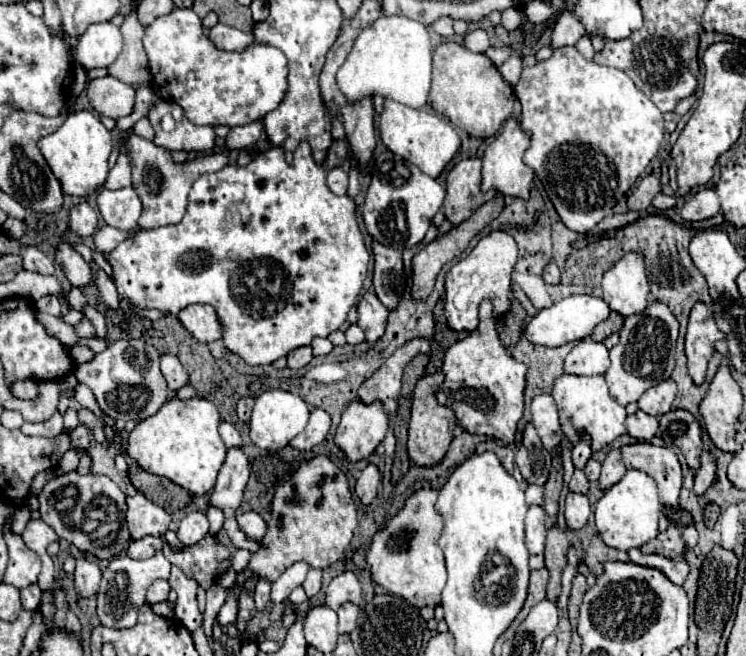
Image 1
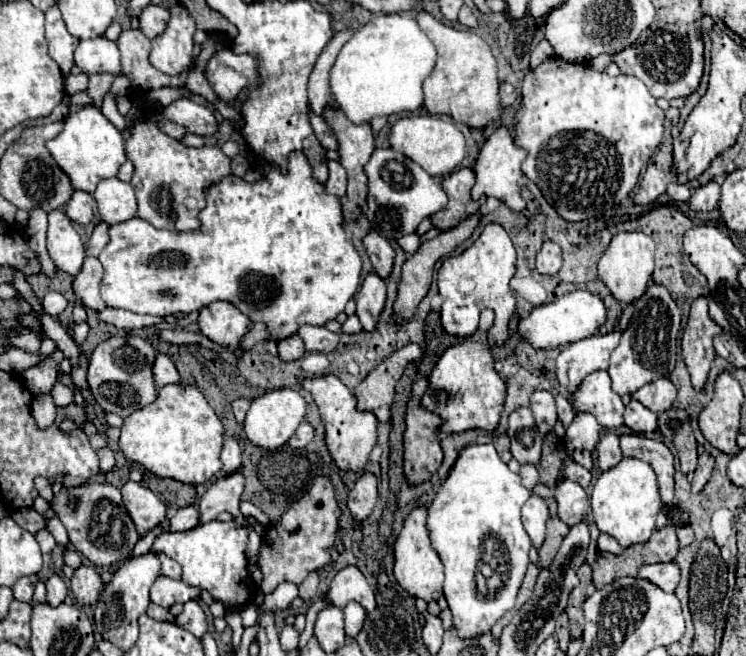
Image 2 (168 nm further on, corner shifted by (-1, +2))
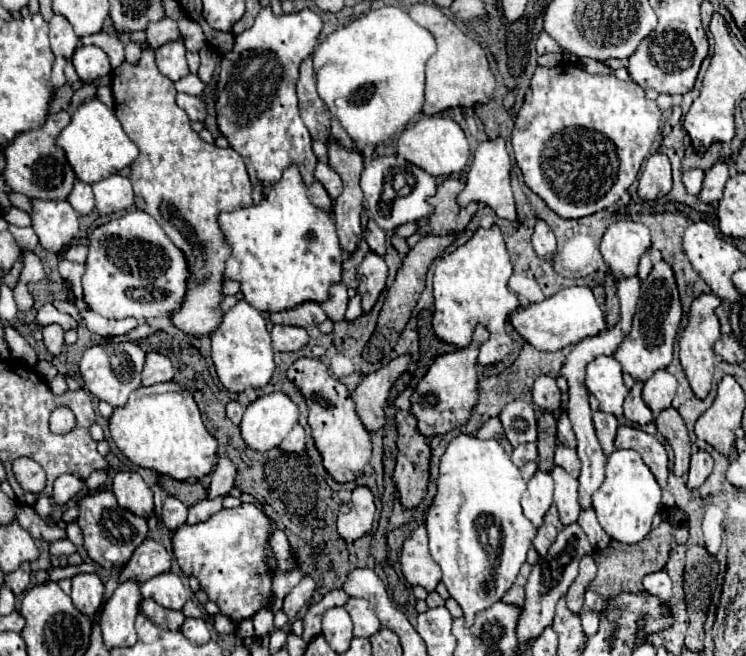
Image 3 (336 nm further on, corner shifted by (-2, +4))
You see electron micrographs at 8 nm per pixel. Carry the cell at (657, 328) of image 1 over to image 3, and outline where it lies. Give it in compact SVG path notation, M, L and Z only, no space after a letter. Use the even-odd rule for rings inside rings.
M665 261L653 265L647 281L641 285L641 297L637 303L637 313L633 317L631 333L615 351L615 359L621 363L623 373L631 375L635 381L645 383L655 371L667 369L673 357L673 343L681 323L681 303L671 267Z

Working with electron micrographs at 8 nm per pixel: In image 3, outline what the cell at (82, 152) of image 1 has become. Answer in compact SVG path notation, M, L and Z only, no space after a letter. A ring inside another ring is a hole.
M99 99L81 103L77 107L77 111L73 113L71 123L61 131L61 135L55 143L59 143L59 147L63 147L67 161L71 163L75 175L83 183L89 183L89 185L93 185L113 173L119 173L123 167L129 167L139 155L135 143L125 135L115 113L107 105L103 105Z

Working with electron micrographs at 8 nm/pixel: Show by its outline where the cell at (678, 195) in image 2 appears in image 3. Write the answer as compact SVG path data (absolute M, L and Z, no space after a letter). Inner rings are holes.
M691 169L683 173L683 185L689 195L699 195L703 183L703 171L701 169Z

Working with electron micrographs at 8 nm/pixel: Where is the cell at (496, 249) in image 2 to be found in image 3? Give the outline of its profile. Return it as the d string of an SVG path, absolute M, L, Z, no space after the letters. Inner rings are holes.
M497 225L489 229L477 229L475 235L453 253L445 253L433 277L433 295L435 295L435 311L433 311L433 331L441 341L453 343L457 347L467 347L471 343L471 335L477 323L483 323L491 337L481 345L479 365L489 365L501 361L511 353L513 341L505 331L507 317L519 309L519 299L507 287L509 277L513 275L509 253L503 241L503 235Z

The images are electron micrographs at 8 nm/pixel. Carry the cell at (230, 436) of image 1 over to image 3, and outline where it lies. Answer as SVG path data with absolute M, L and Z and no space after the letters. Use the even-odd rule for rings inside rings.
M221 457L221 459L217 461L215 471L211 473L209 497L227 495L227 493L233 489L235 475L237 475L237 467L235 467L235 463L231 463L231 459L227 459L227 457Z

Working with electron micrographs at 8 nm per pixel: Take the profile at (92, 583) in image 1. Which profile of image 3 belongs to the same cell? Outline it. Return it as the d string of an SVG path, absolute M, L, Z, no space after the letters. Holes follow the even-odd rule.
M83 573L83 575L75 575L73 577L73 591L71 591L71 599L73 605L83 613L83 615L95 615L95 611L99 609L101 601L103 601L103 583L97 575L91 573Z

